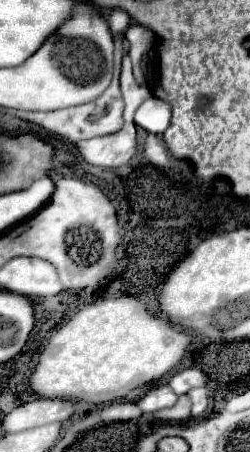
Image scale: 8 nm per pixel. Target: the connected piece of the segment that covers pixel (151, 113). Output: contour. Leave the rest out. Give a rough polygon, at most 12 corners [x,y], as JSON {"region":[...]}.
{"region":[[149,96],[135,124],[163,134],[171,124],[169,102]]}

